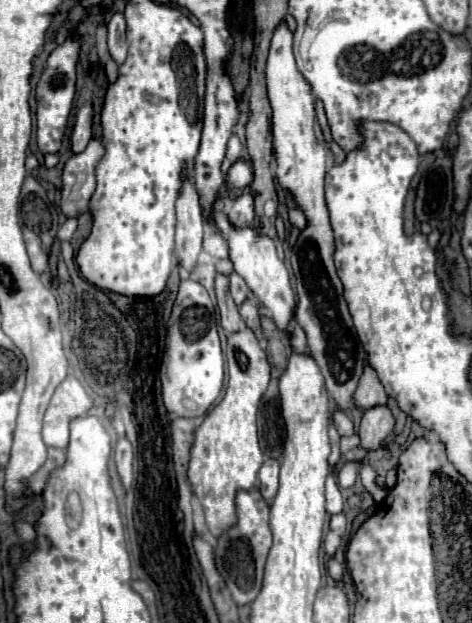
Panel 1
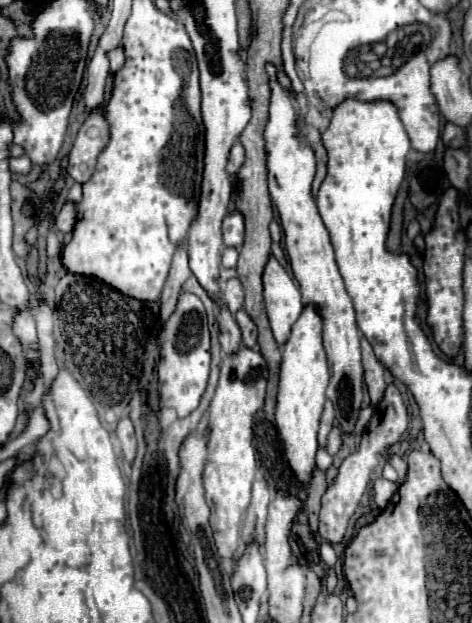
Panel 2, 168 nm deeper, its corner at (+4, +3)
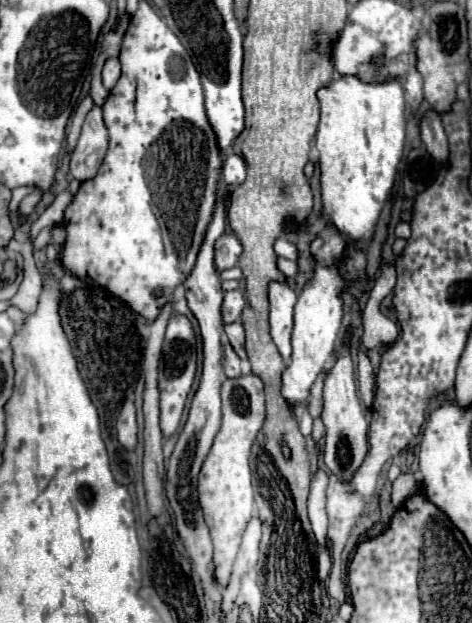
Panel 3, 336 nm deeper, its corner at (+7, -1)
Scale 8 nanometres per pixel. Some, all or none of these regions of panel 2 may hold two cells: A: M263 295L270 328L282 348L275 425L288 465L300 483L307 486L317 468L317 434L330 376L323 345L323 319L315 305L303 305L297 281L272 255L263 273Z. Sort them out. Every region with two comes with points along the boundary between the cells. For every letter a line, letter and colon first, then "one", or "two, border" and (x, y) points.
A: two, border (304, 305), (291, 326), (285, 344), (281, 347)

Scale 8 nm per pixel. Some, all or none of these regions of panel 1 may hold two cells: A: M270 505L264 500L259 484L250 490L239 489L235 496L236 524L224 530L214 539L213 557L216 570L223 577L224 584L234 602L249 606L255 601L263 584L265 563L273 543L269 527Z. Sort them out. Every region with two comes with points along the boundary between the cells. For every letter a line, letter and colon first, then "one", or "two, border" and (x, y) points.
A: one

